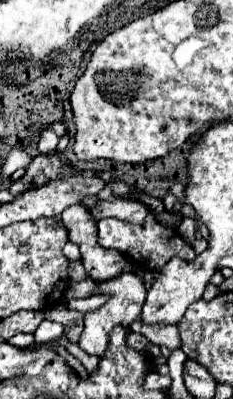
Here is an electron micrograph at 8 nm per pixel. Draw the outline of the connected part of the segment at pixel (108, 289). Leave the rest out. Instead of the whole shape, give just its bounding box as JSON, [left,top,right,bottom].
[78,273,146,355]

